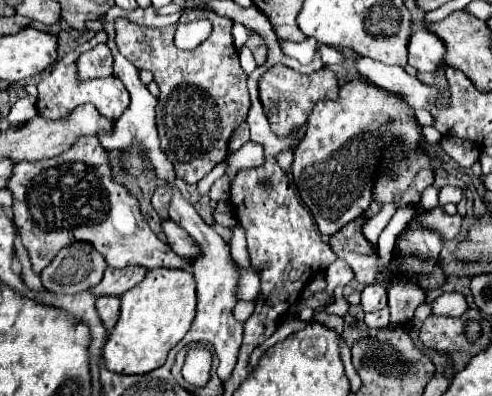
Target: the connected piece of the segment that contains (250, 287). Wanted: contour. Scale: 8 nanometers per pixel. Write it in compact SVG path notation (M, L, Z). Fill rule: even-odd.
M237 264L237 266L240 271L237 297L239 300L254 301L259 292L260 278L258 275L246 271L240 265Z

